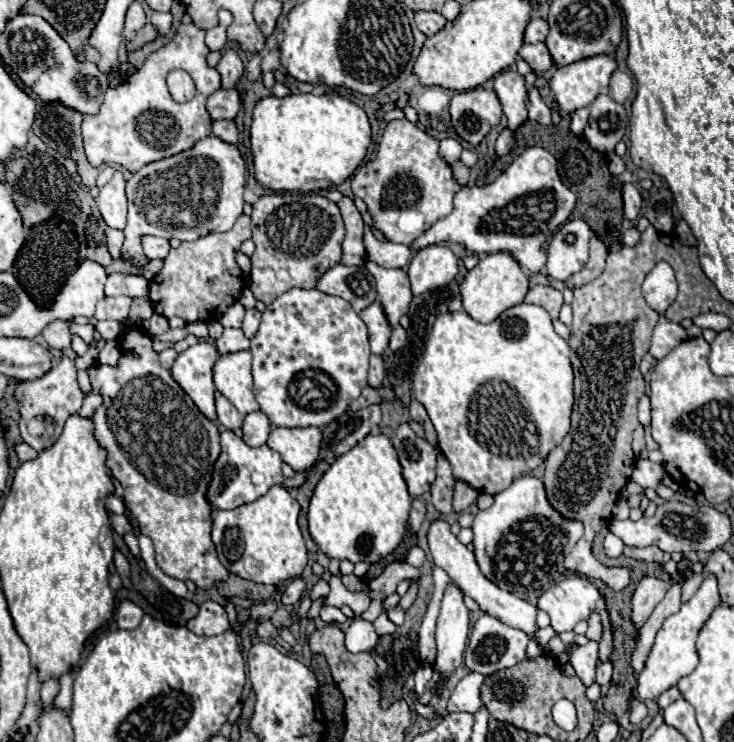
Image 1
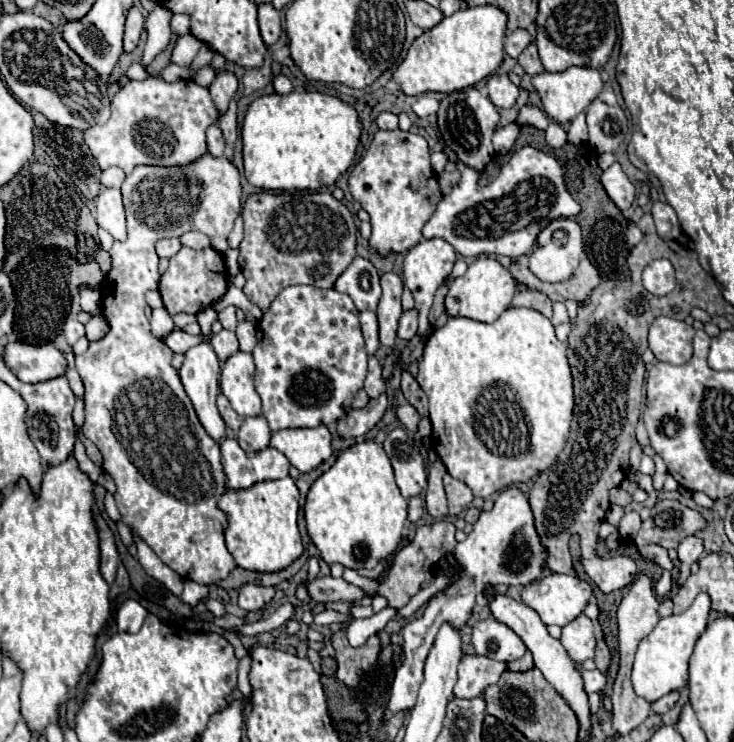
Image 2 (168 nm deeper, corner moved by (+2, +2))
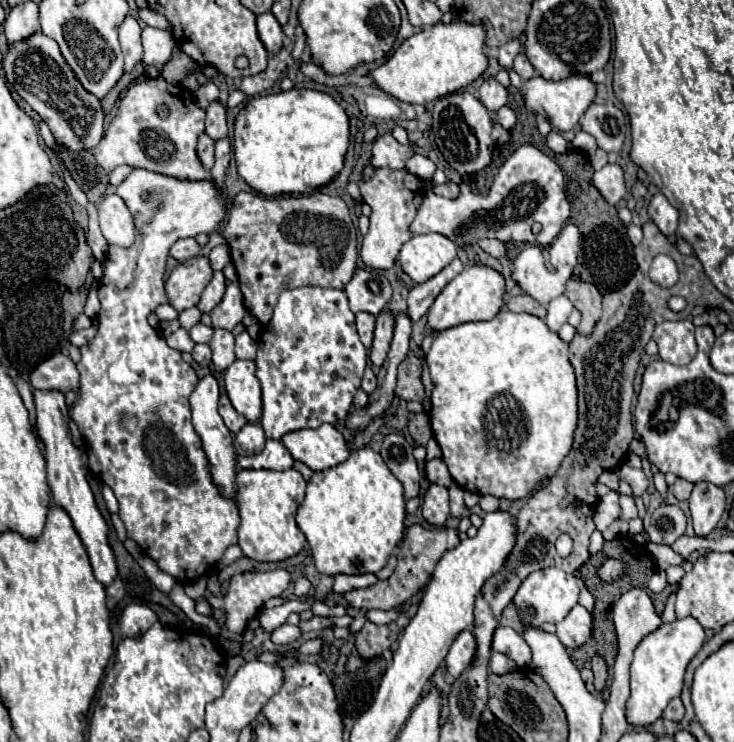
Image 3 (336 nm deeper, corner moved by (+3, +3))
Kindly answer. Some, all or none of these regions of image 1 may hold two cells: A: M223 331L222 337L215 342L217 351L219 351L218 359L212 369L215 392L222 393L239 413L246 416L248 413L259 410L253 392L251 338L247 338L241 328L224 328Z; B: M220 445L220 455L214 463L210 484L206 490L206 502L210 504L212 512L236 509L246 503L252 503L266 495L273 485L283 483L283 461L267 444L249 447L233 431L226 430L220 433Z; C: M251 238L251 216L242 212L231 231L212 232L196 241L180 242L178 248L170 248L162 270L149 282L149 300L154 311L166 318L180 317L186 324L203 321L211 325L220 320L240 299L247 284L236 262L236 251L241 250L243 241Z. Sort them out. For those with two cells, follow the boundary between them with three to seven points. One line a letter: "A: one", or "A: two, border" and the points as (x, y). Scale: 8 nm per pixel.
A: two, border (249, 350), (242, 349), (219, 354)
B: one
C: one

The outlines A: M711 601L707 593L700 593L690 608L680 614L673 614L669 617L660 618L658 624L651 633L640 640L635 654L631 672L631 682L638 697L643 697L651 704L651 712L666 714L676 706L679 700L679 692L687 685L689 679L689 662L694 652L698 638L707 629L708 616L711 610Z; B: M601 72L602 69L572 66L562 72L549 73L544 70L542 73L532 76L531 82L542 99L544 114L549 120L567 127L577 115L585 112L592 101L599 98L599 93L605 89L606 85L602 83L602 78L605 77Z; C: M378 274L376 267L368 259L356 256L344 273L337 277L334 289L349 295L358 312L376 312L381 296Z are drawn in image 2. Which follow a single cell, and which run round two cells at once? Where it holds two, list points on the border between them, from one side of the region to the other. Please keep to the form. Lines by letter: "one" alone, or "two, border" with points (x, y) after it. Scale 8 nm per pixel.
A: two, border (678, 692), (671, 690), (650, 703)
B: one
C: one

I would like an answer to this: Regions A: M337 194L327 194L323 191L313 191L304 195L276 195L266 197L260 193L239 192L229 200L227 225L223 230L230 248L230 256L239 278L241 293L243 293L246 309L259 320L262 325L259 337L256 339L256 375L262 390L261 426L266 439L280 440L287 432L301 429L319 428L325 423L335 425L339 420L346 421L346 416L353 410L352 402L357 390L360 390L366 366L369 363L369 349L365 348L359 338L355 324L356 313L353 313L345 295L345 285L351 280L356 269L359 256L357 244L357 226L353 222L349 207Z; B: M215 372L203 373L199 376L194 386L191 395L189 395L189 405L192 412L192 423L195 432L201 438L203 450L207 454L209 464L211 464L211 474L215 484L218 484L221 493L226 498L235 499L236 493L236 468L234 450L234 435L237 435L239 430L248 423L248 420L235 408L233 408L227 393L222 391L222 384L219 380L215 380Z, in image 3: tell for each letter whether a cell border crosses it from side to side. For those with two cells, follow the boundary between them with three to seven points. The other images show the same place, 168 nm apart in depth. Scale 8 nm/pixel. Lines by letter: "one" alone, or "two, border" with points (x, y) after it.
A: two, border (343, 290), (319, 285), (300, 285), (285, 289), (278, 296), (270, 319), (262, 325)
B: two, border (222, 391), (217, 401), (217, 410), (224, 425), (233, 435)

